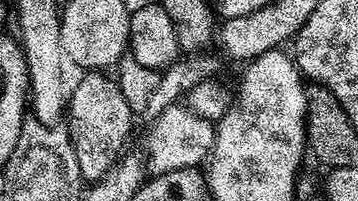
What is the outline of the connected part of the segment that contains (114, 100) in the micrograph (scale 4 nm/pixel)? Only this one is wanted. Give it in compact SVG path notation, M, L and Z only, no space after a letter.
M87 71L82 76L83 78L76 83L75 90L70 90L69 116L65 125L71 134L71 142L77 155L77 167L81 167L82 180L94 183L102 180L114 168L121 154L127 149L125 147L127 136L131 133L133 114L129 103L125 103L125 95L121 95L118 84L112 78L110 81L106 72Z

